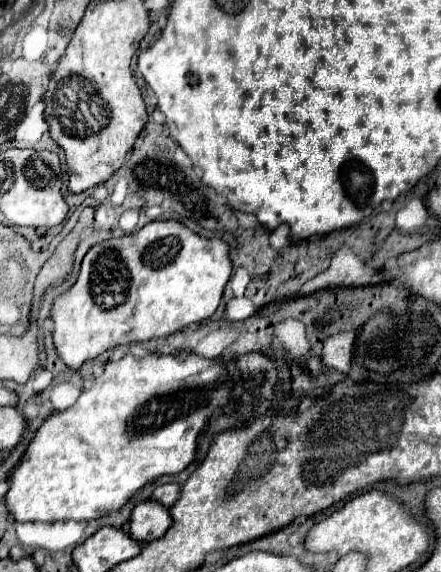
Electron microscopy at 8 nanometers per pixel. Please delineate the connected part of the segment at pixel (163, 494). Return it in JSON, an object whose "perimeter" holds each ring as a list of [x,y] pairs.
{"perimeter":[[[170,483],[170,485],[160,485],[160,487],[156,487],[152,499],[156,499],[158,503],[162,503],[164,507],[170,509],[170,507],[176,503],[178,495],[180,495],[180,485]]]}

